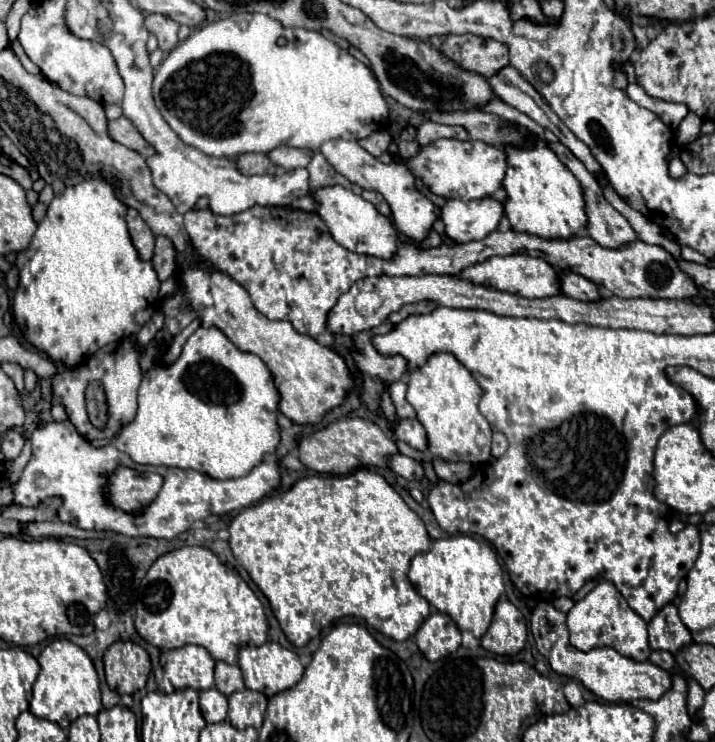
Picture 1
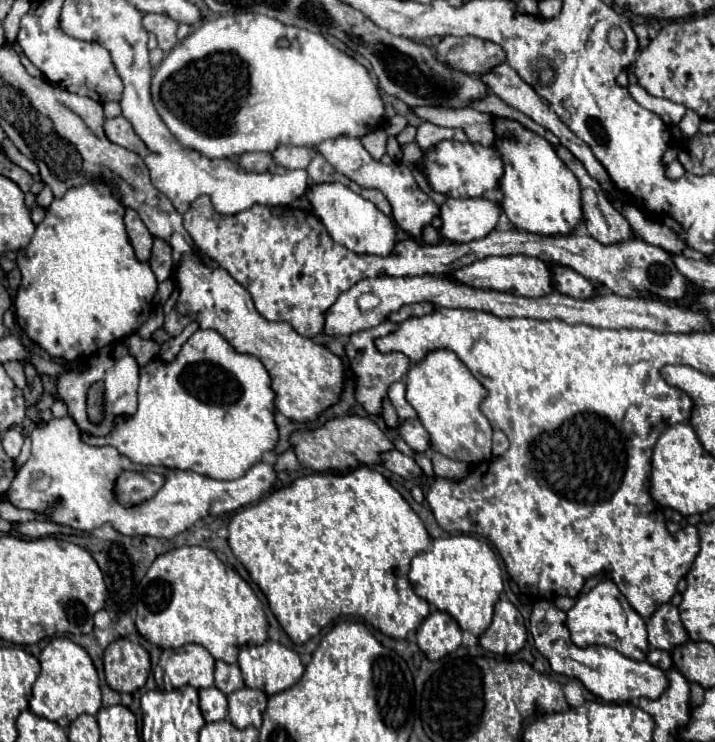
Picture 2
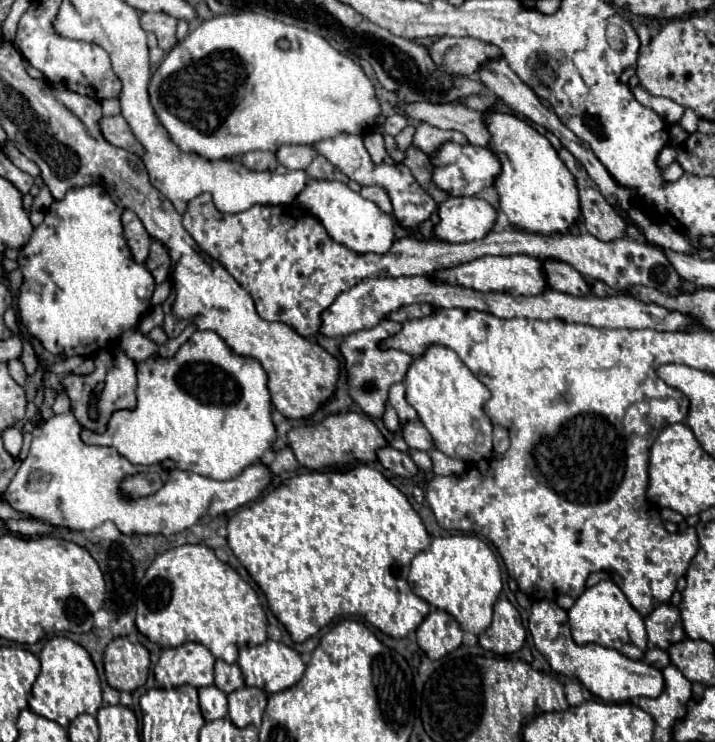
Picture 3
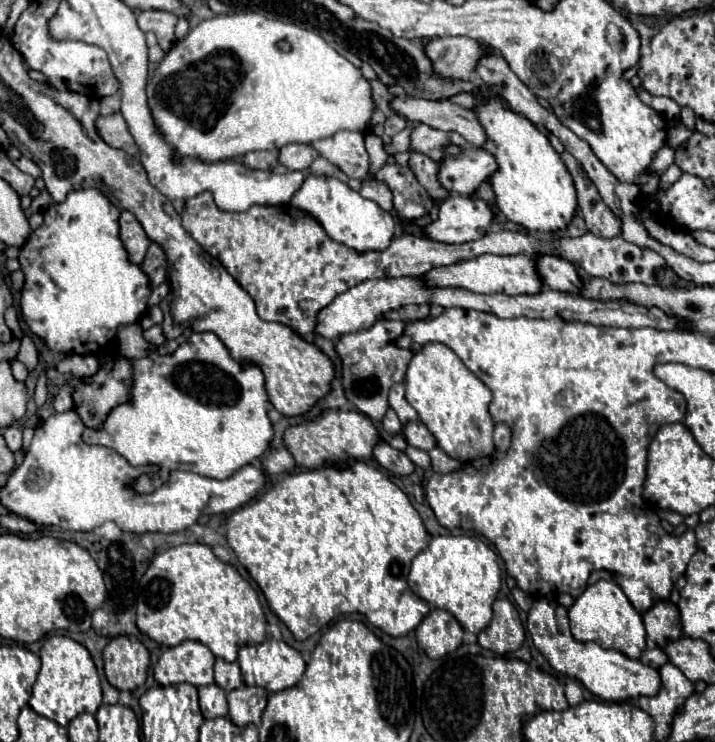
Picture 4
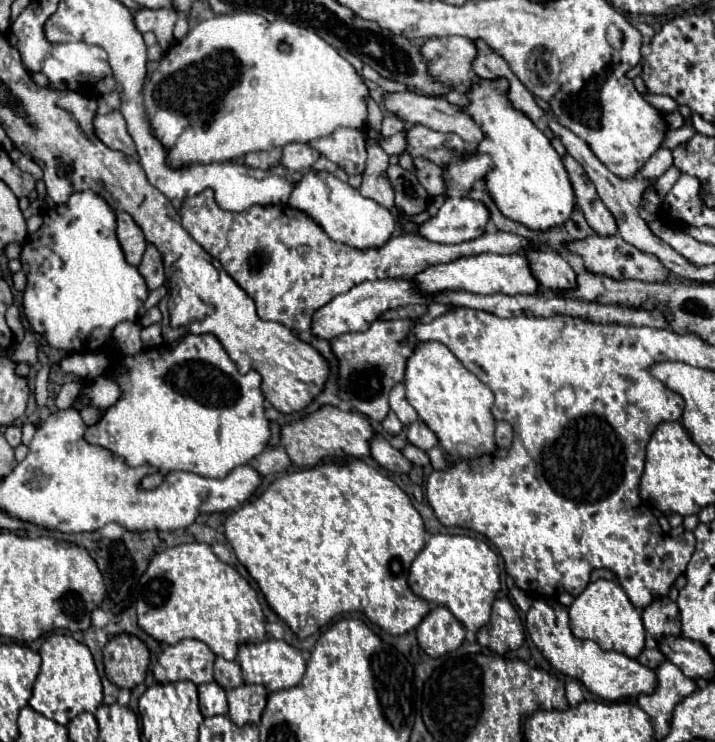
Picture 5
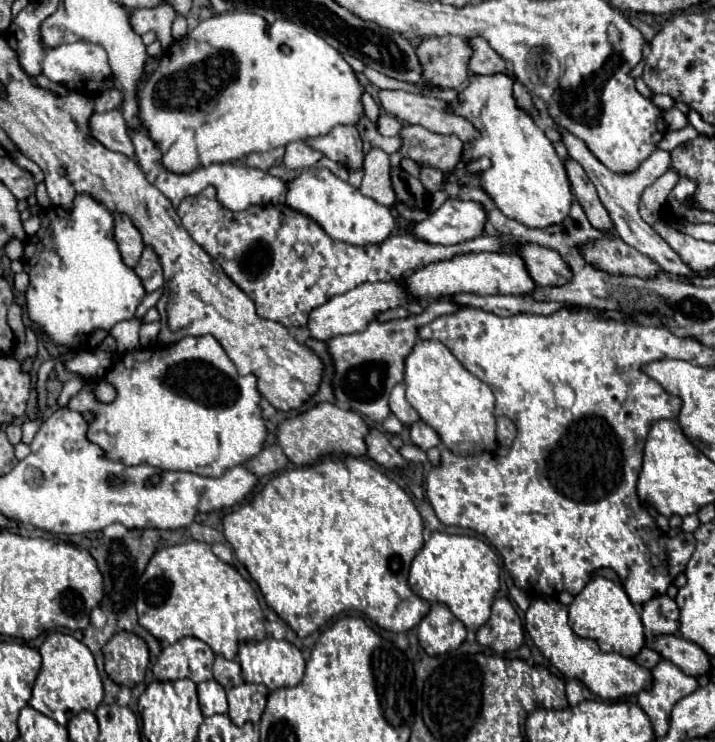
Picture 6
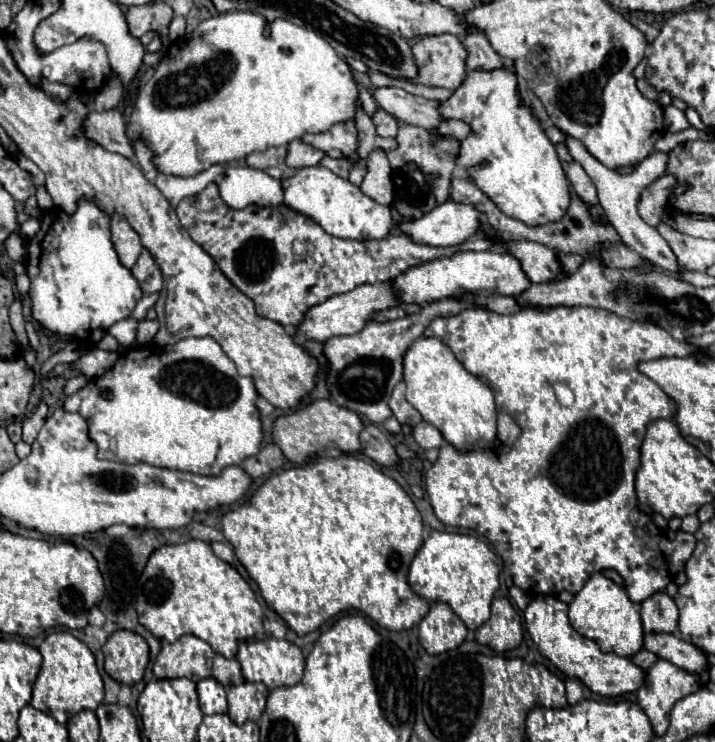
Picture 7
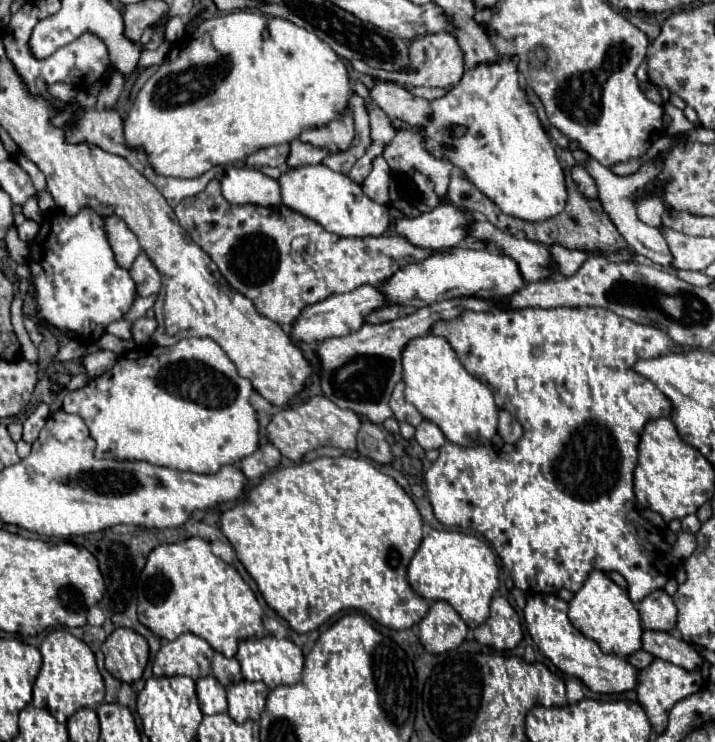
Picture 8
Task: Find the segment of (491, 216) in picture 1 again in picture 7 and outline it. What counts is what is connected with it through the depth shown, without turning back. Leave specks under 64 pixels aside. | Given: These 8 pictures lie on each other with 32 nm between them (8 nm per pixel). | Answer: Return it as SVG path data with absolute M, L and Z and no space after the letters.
M446 200L432 212L416 220L406 220L398 228L416 244L428 246L458 246L466 238L474 236L480 224L478 210L474 206L456 204Z

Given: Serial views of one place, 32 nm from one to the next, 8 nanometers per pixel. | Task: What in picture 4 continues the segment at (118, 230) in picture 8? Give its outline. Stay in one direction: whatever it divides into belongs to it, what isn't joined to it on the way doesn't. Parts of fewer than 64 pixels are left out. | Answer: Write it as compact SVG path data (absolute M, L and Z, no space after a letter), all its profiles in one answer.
M126 210L120 212L120 238L122 238L124 248L128 252L128 260L132 264L140 264L144 260L144 254L146 254L150 240L146 238L138 220Z

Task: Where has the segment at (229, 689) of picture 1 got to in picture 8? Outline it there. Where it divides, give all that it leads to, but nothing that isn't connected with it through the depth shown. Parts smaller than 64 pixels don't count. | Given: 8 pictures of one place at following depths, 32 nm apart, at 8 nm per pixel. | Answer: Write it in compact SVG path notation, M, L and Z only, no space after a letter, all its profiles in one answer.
M214 652L214 660L212 660L212 674L224 684L236 684L242 680L240 674L240 664L236 658L226 658L220 652Z

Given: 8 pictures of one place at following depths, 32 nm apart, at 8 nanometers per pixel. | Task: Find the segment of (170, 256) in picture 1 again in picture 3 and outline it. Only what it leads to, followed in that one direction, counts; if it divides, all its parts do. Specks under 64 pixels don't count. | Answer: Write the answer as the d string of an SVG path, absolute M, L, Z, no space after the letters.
M152 242L148 258L146 258L146 268L150 270L150 274L154 276L156 284L162 284L168 278L168 270L170 270L170 260L168 260L168 250L160 244L160 242Z

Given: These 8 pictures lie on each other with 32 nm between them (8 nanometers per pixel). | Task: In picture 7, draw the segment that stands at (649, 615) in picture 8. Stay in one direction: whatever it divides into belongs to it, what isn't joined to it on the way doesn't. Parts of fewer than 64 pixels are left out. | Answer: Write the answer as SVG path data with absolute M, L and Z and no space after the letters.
M656 592L640 604L644 632L674 632L678 626L678 608L666 592Z

